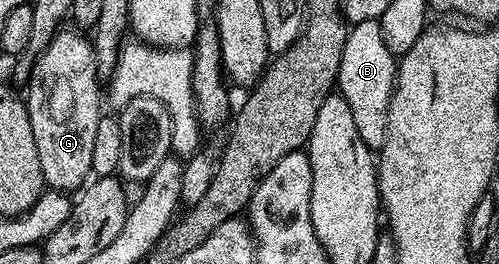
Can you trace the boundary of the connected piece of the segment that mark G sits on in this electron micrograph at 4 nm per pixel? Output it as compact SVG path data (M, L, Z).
M62 27L33 61L29 93L24 93L23 99L31 118L31 134L35 134L35 150L39 150L39 166L43 166L50 189L69 194L90 179L95 132L103 115L103 86L99 83L90 37L76 27Z

